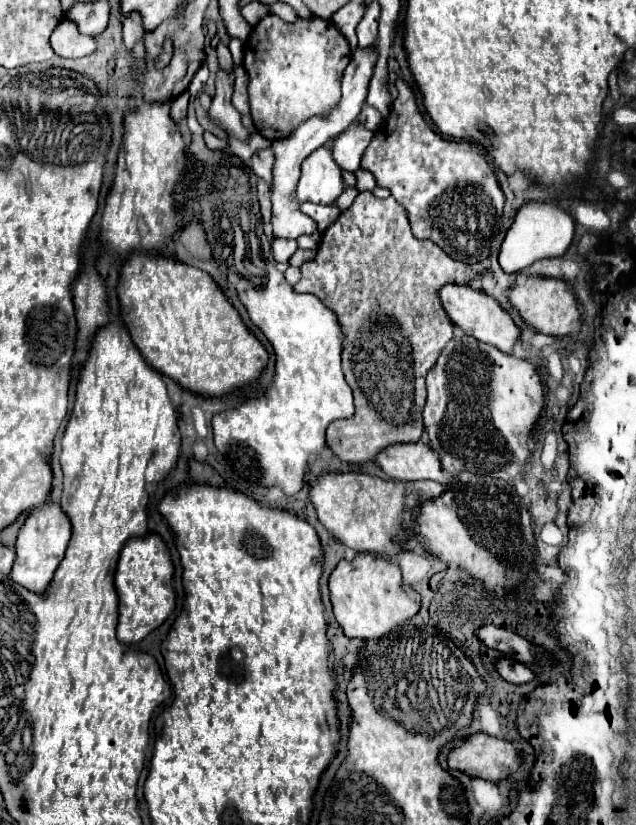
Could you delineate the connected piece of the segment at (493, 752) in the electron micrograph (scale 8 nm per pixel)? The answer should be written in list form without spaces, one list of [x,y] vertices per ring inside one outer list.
[[[482,732],[468,736],[462,746],[450,750],[446,760],[452,770],[492,782],[508,778],[520,766],[520,754],[512,742]]]

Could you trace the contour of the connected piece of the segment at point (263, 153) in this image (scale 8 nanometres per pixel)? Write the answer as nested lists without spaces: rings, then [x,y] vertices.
[[[270,148],[260,150],[252,156],[252,170],[258,178],[262,178],[264,182],[272,182],[272,164],[274,164],[274,154]]]

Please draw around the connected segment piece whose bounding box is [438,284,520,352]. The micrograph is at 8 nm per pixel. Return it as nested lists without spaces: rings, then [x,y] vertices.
[[[446,284],[438,292],[438,296],[442,300],[442,306],[444,306],[448,318],[456,326],[460,326],[466,334],[474,336],[476,340],[486,342],[486,344],[492,344],[492,346],[496,346],[502,352],[512,352],[512,346],[520,340],[520,330],[514,324],[514,320],[510,318],[510,314],[504,312],[500,308],[500,304],[494,298],[490,298],[488,294],[478,292],[478,290],[472,290],[466,284],[462,284],[462,286],[460,284]]]

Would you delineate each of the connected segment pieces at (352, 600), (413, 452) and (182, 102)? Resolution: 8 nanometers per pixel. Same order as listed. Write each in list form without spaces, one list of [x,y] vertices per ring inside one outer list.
[[[356,554],[354,560],[342,558],[330,574],[330,592],[334,616],[348,638],[378,640],[420,610],[420,594],[404,584],[398,564],[374,554]]]
[[[422,442],[388,446],[374,460],[384,470],[384,474],[388,478],[396,478],[396,480],[438,480],[438,482],[446,484],[446,478],[442,476],[438,454]]]
[[[182,92],[180,96],[176,96],[172,102],[170,102],[170,118],[174,122],[180,122],[184,116],[186,116],[186,108],[188,108],[188,100],[190,100],[190,92]]]

